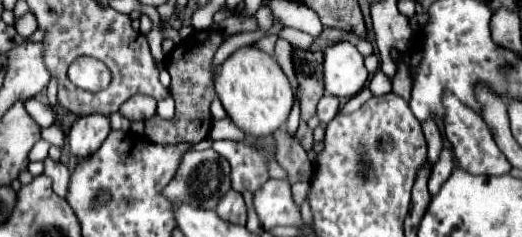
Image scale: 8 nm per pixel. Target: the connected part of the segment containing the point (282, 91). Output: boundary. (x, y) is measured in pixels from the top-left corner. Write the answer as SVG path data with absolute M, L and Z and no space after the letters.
M253 46L237 50L235 54L231 54L215 70L215 90L217 90L217 96L219 96L219 100L221 100L227 116L233 120L233 124L237 128L241 128L251 138L269 138L275 130L283 128L285 122L287 122L287 118L289 118L289 112L293 108L293 102L295 102L293 88L291 88L287 76L283 74L283 70L279 68L279 64L275 62L275 58L271 58L269 54L263 54L261 50L257 50Z

